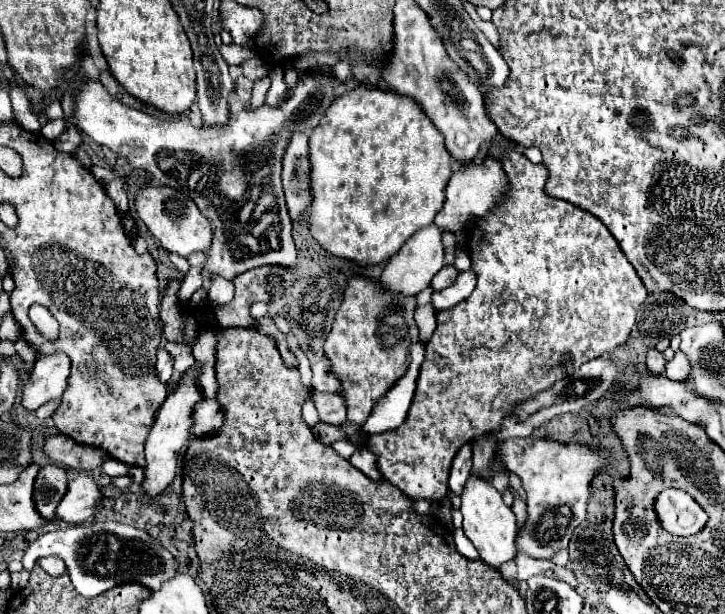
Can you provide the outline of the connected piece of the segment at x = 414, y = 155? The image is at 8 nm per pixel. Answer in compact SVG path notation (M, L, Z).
M374 87L370 91L346 91L344 95L340 95L330 109L326 111L326 117L322 117L322 121L316 125L316 129L310 135L310 161L312 161L312 193L314 193L314 201L310 207L310 229L312 229L312 237L332 255L338 257L346 257L350 261L362 263L362 265L376 265L382 263L384 259L392 257L402 245L404 241L416 233L416 229L422 229L426 225L430 225L436 217L436 213L442 209L444 205L444 189L450 181L450 173L452 173L452 157L444 147L444 137L442 133L434 127L434 123L430 123L428 115L424 113L424 109L420 107L420 103L412 97L400 95L392 89L386 87Z

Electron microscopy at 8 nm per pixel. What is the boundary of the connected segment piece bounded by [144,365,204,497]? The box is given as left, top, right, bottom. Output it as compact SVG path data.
M192 365L190 369L186 369L180 377L180 381L172 387L170 395L166 397L162 409L156 413L156 421L154 427L150 431L150 437L146 441L146 481L144 481L144 489L150 497L162 493L174 479L176 475L176 467L178 461L182 457L182 453L186 451L188 443L194 439L192 435L192 427L194 427L194 407L204 399L202 389L198 385L198 375L200 375L200 365Z

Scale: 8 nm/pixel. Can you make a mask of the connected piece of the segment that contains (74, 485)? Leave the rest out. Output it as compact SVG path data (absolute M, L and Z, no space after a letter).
M80 473L68 483L68 493L60 501L56 509L56 517L68 523L84 523L90 521L104 499L102 487L96 483L92 475Z

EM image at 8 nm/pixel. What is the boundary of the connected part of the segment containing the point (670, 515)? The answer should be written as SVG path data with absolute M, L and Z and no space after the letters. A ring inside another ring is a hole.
M664 489L656 497L654 511L662 527L668 533L680 537L690 537L698 533L708 521L704 509L688 493L680 489Z

